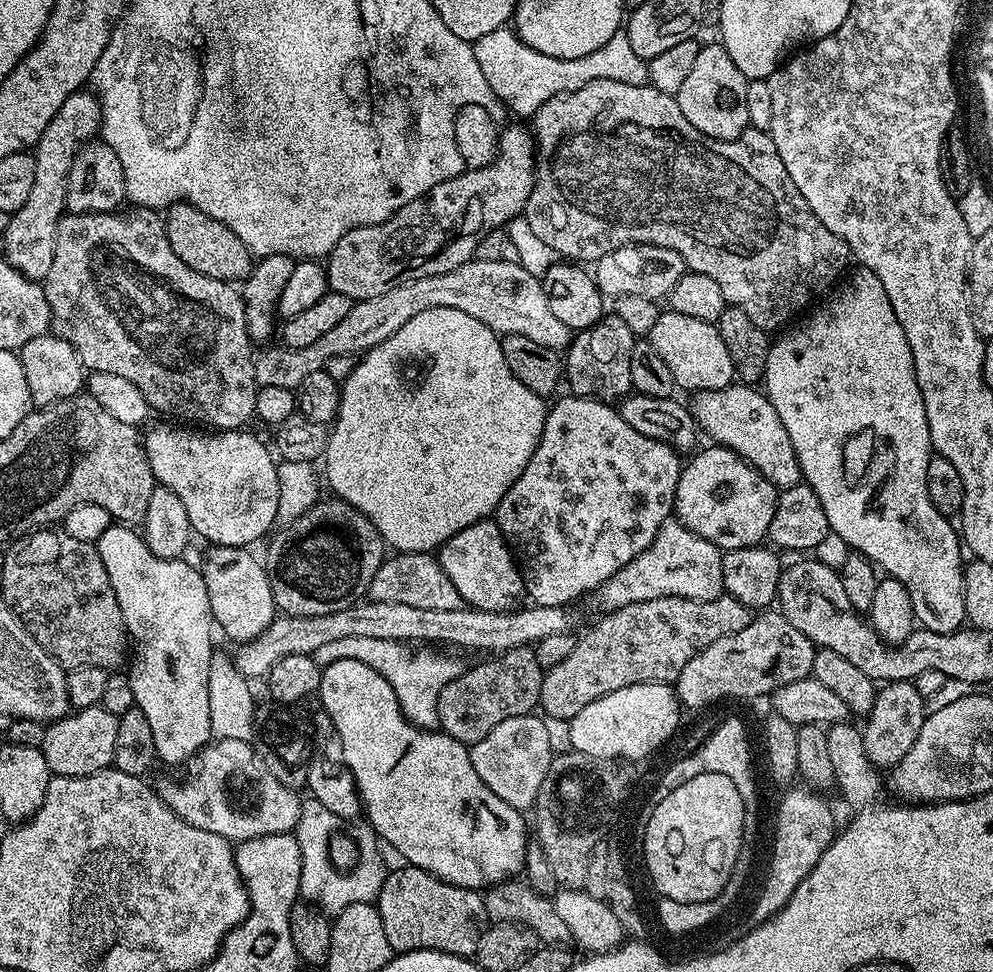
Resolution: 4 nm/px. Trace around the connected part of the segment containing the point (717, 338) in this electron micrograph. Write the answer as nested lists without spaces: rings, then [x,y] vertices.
[[[664,310],[658,322],[654,322],[654,330],[648,332],[646,340],[654,346],[654,350],[658,350],[670,374],[674,374],[677,389],[684,391],[685,388],[688,394],[695,394],[706,390],[722,390],[733,383],[736,367],[716,324],[698,322],[698,318],[686,318],[686,314]]]

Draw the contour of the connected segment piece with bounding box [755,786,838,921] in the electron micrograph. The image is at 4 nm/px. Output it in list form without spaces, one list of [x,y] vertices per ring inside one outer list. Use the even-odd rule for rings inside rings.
[[[792,786],[776,808],[776,833],[772,836],[772,861],[768,864],[768,877],[764,889],[756,900],[757,921],[767,920],[786,906],[794,890],[814,870],[818,858],[831,846],[838,835],[838,823],[832,808],[819,791],[808,786]]]

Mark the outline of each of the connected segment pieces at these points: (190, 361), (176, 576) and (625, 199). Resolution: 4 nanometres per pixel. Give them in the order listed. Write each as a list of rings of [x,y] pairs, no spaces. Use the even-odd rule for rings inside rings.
[[[124,211],[74,212],[61,216],[59,222],[56,223],[56,253],[48,275],[42,280],[46,302],[52,311],[51,331],[66,342],[70,342],[70,346],[74,346],[74,350],[80,361],[84,363],[85,369],[106,374],[118,374],[118,378],[126,378],[126,382],[134,382],[134,386],[138,386],[138,390],[142,390],[148,407],[153,413],[169,412],[170,415],[180,419],[177,421],[191,422],[196,426],[207,426],[212,430],[243,429],[247,425],[244,423],[248,419],[251,421],[256,415],[256,389],[258,385],[254,351],[252,352],[254,341],[248,335],[244,300],[241,293],[231,283],[215,280],[190,270],[190,266],[186,266],[186,262],[182,262],[178,258],[178,254],[174,254],[168,236],[164,233],[164,220],[161,217],[156,217],[159,215],[155,211]]]
[[[109,526],[94,547],[102,558],[102,566],[106,566],[114,598],[118,598],[124,625],[128,627],[128,635],[134,645],[136,668],[129,667],[126,674],[130,678],[130,690],[134,690],[136,707],[140,708],[150,724],[159,763],[184,764],[213,739],[208,666],[214,655],[214,621],[204,575],[200,573],[199,567],[191,568],[187,559],[158,558],[158,554],[154,554],[150,546],[146,546],[143,535],[132,526]]]
[[[595,80],[578,90],[567,92],[565,96],[550,98],[536,112],[534,123],[536,123],[536,128],[534,127],[536,181],[530,190],[530,198],[526,202],[523,215],[526,222],[530,222],[534,234],[538,234],[538,238],[542,238],[542,242],[546,242],[546,246],[550,246],[557,257],[567,258],[572,262],[588,262],[584,260],[595,262],[608,252],[619,252],[629,246],[642,244],[652,244],[655,248],[666,250],[678,250],[678,254],[682,254],[684,259],[685,269],[706,274],[706,278],[714,278],[714,282],[722,286],[725,301],[731,307],[746,310],[746,314],[750,314],[750,322],[765,330],[773,330],[772,328],[778,327],[779,324],[787,325],[793,319],[791,316],[795,312],[803,313],[817,297],[827,293],[845,275],[849,267],[848,243],[838,238],[838,234],[826,230],[826,226],[822,226],[814,210],[810,210],[806,198],[802,198],[798,186],[794,186],[794,178],[786,174],[782,154],[778,154],[778,146],[774,146],[768,132],[760,132],[757,128],[749,127],[747,132],[743,132],[733,140],[710,138],[702,134],[702,130],[694,130],[694,126],[690,126],[690,118],[685,118],[682,110],[678,110],[675,96],[659,92],[648,84],[630,86],[626,82],[613,80]]]

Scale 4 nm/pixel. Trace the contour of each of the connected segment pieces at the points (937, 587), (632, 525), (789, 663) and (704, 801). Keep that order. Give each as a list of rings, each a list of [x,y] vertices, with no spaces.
[[[863,266],[857,267],[857,269],[857,272],[849,271],[807,313],[808,320],[802,321],[801,324],[793,323],[787,329],[789,332],[785,336],[780,336],[777,340],[775,337],[771,341],[762,388],[768,401],[774,406],[774,410],[778,410],[778,418],[782,418],[782,426],[786,426],[786,434],[790,434],[790,442],[794,442],[794,454],[800,463],[803,483],[809,484],[814,490],[814,494],[818,494],[818,502],[822,502],[822,510],[826,510],[831,535],[837,536],[842,543],[849,544],[852,547],[849,549],[853,553],[867,556],[883,571],[885,568],[888,571],[885,573],[891,579],[902,582],[902,586],[906,586],[912,603],[912,615],[918,621],[919,627],[934,630],[938,634],[959,632],[966,620],[964,614],[964,566],[966,560],[965,557],[960,557],[962,540],[953,521],[941,514],[934,506],[934,502],[930,502],[930,494],[926,486],[926,466],[934,455],[934,449],[930,438],[930,426],[926,422],[926,406],[922,402],[922,394],[918,390],[918,378],[914,370],[914,354],[910,354],[910,342],[906,342],[906,333],[902,331],[902,322],[898,322],[898,314],[894,314],[894,306],[890,306],[890,298],[886,298],[886,286],[882,286],[878,274],[874,274],[874,270]]]
[[[564,394],[564,397],[556,405],[547,409],[544,418],[544,429],[540,435],[538,446],[522,474],[506,490],[502,502],[496,507],[494,519],[496,524],[502,530],[504,539],[514,549],[514,555],[520,565],[520,576],[524,580],[524,591],[527,599],[537,608],[562,608],[571,605],[571,600],[576,600],[579,596],[587,597],[589,594],[601,588],[602,585],[622,566],[626,566],[638,554],[642,554],[654,542],[658,530],[664,520],[673,515],[674,505],[676,502],[676,491],[678,490],[678,478],[682,469],[681,453],[673,450],[669,444],[658,442],[654,438],[646,438],[646,434],[638,434],[634,426],[626,426],[622,422],[619,411],[613,405],[603,404],[600,400],[587,400],[581,396]]]
[[[766,610],[755,615],[745,629],[718,639],[690,660],[674,681],[677,699],[688,709],[702,708],[722,698],[767,697],[782,685],[807,679],[816,654],[812,640],[791,626],[778,610]]]
[[[698,774],[689,784],[684,784],[680,792],[672,792],[668,800],[658,802],[656,816],[652,816],[652,828],[648,828],[648,852],[642,858],[653,886],[676,906],[714,899],[726,886],[740,848],[745,847],[743,814],[742,794],[738,794],[738,786],[734,786],[726,774]]]

